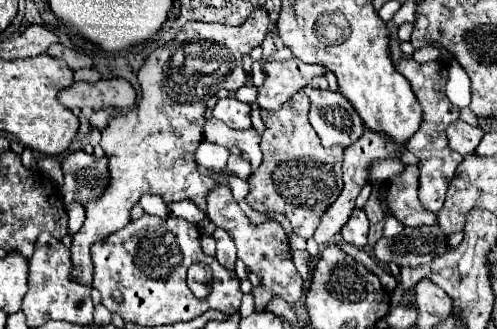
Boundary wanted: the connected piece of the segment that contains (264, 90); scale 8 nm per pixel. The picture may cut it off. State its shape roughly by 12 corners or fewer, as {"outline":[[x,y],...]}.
{"outline":[[264,62],[258,106],[278,110],[326,68]]}

